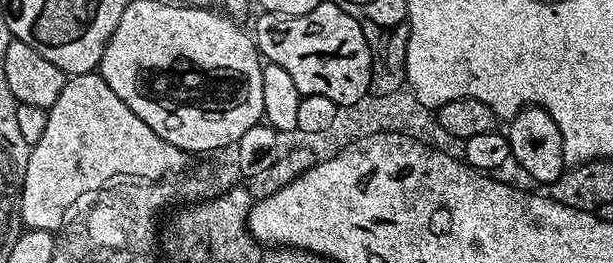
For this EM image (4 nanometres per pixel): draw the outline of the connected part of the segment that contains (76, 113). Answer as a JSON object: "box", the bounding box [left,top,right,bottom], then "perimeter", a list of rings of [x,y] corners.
{"box":[19,71,190,233],"perimeter":[[[100,71],[69,76],[63,90],[59,90],[59,98],[47,109],[46,125],[37,144],[32,145],[25,166],[25,176],[21,180],[19,194],[25,198],[25,214],[19,218],[26,229],[38,228],[44,232],[56,233],[59,228],[57,208],[68,209],[83,194],[95,191],[96,188],[109,181],[112,173],[136,174],[144,176],[161,175],[163,171],[176,171],[189,168],[190,153],[179,150],[179,146],[171,146],[171,142],[163,142],[143,118],[139,118],[107,86]]]}

